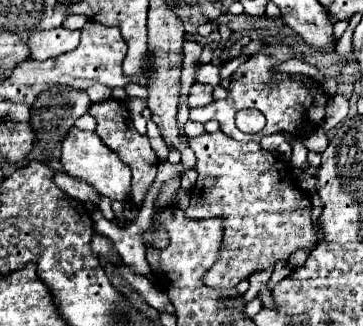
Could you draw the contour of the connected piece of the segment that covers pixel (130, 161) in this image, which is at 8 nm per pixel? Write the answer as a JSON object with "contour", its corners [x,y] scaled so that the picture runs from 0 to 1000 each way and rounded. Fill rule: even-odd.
{"contour":[[[295,307],[295,313],[273,313],[256,319],[245,350],[267,368],[267,417],[284,429],[289,448],[300,448],[339,497],[350,497],[350,509],[366,528],[366,564],[361,564],[361,620],[366,626],[388,626],[416,558],[433,540],[433,479],[410,442],[410,423],[388,417],[366,387],[361,387],[361,362],[350,344],[350,325],[328,307]]]}

